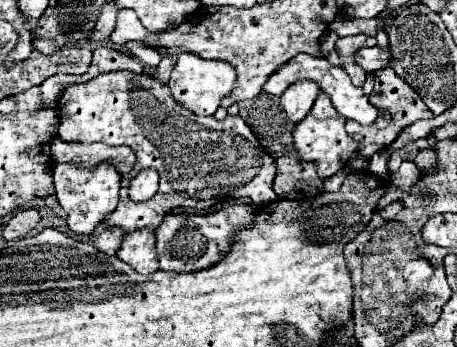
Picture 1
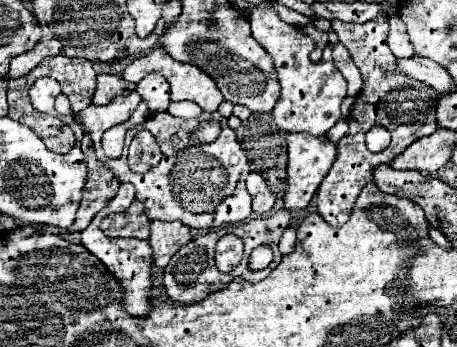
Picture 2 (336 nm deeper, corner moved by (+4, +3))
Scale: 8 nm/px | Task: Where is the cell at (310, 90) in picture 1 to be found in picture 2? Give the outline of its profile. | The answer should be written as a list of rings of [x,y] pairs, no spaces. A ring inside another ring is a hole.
[[[266,2],[258,4],[252,10],[252,36],[274,58],[276,64],[276,74],[282,88],[280,98],[272,110],[276,126],[286,132],[308,132],[314,136],[324,136],[342,118],[340,104],[346,98],[346,80],[330,60],[328,48],[324,50],[322,62],[314,64],[310,60],[314,40],[298,38],[308,34],[298,26],[282,22],[278,14],[272,8],[268,8]]]

